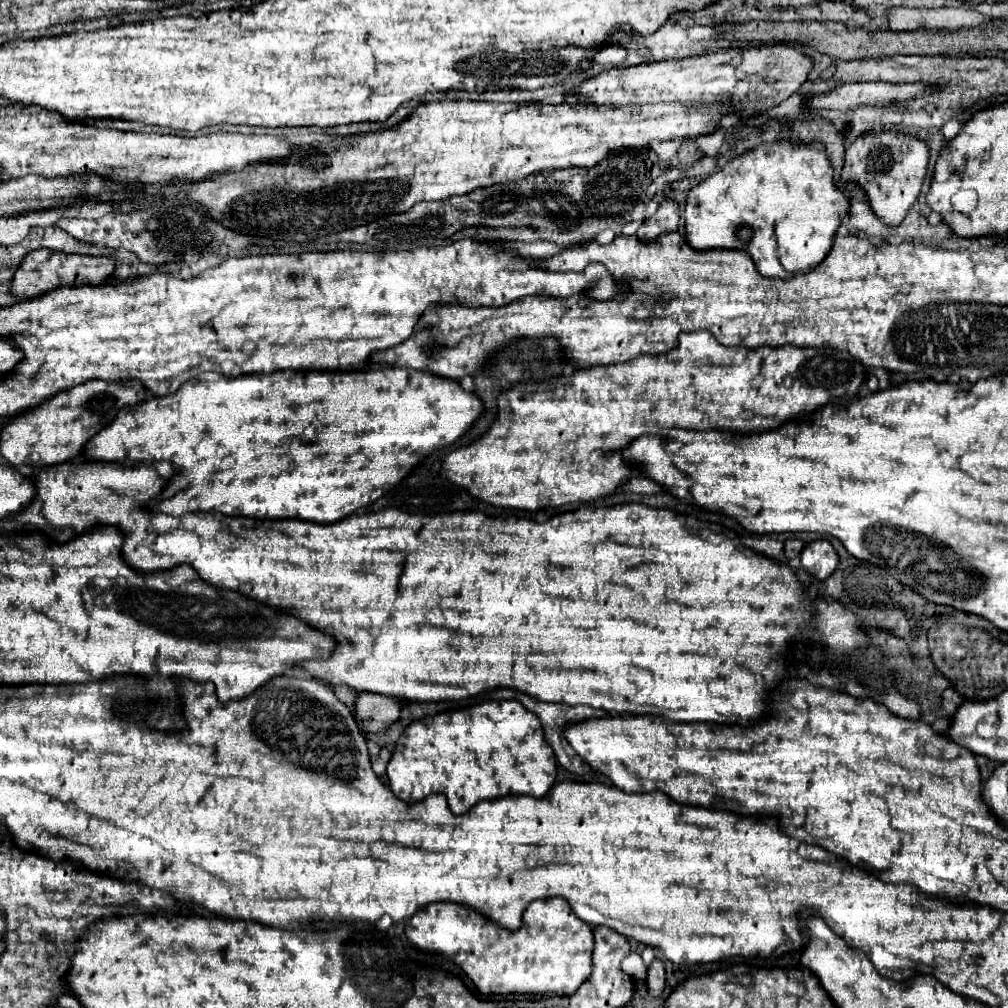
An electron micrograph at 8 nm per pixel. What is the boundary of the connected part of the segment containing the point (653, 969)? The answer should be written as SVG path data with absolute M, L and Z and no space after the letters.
M654 958L652 964L648 966L648 976L646 976L646 984L652 996L662 994L664 984L666 984L666 976L664 976L664 964L660 958Z

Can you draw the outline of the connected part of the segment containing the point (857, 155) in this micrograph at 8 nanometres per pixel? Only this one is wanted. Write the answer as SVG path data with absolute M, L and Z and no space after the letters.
M886 130L886 132L864 132L848 148L842 168L842 180L856 180L868 194L868 202L878 218L890 226L898 226L924 184L928 166L928 144L912 134Z

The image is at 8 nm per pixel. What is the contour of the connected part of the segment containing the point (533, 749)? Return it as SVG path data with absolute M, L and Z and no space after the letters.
M513 699L488 700L412 722L398 738L386 774L390 780L390 790L402 802L416 804L430 794L444 794L452 814L466 814L476 802L482 800L494 800L512 794L542 798L556 782L556 756L544 738L544 730L536 714Z

